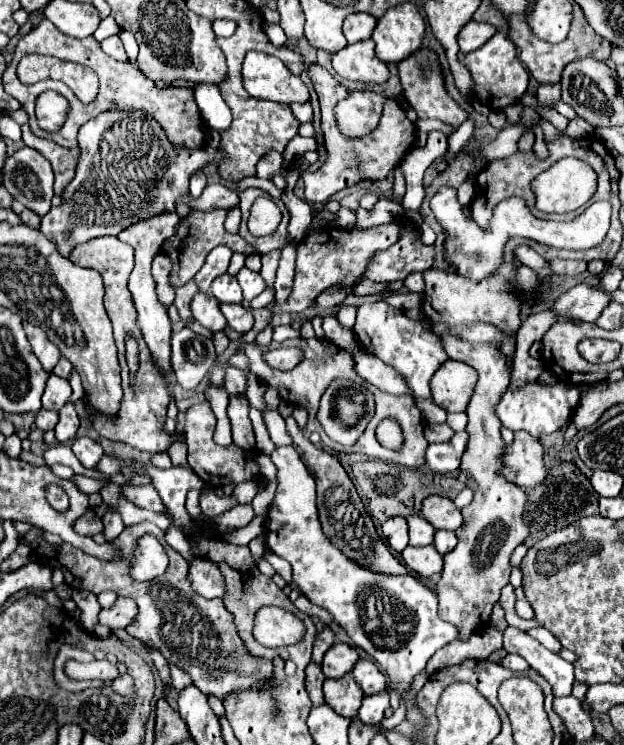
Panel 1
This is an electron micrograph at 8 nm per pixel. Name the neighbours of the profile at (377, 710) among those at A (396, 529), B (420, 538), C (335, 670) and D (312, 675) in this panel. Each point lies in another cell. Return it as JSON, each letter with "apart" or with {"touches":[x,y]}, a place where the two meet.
{"A":"apart","B":"apart","C":"apart","D":"apart"}

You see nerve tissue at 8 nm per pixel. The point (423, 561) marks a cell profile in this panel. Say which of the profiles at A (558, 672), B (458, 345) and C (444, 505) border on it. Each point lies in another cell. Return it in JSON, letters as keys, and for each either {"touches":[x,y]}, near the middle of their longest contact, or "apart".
{"A":"apart","B":{"touches":[442,564]},"C":"apart"}

